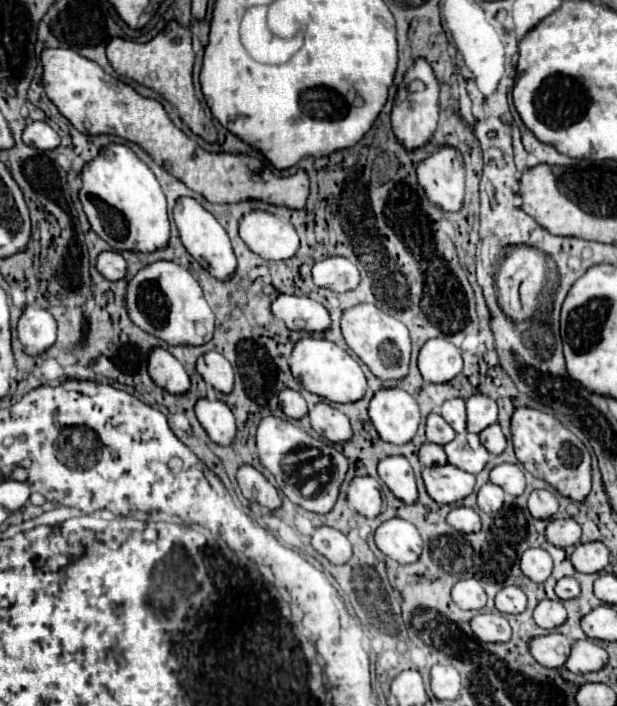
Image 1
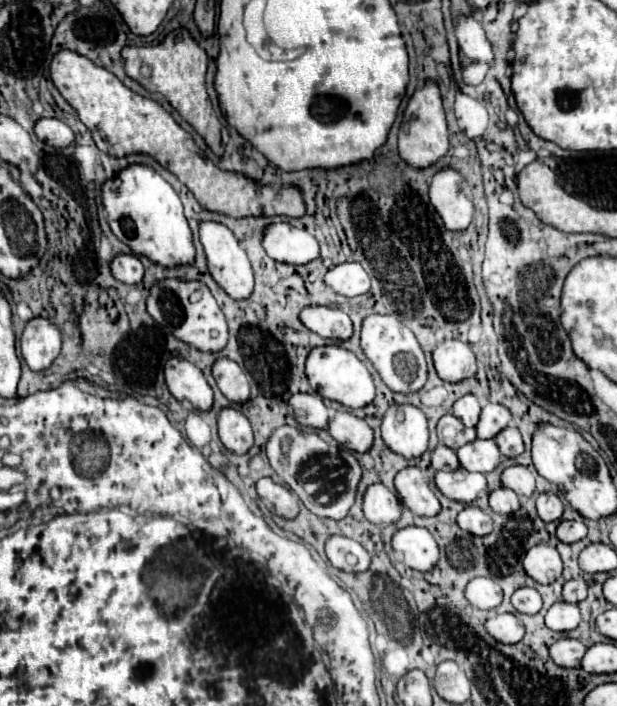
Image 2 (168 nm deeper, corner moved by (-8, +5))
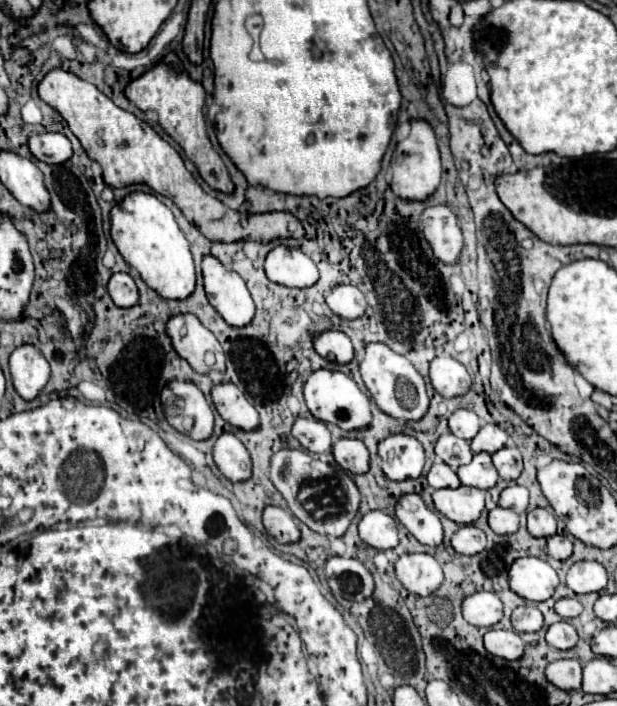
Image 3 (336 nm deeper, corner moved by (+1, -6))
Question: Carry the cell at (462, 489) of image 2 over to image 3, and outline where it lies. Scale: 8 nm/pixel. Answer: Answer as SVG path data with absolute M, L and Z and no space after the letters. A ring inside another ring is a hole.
M471 486L439 488L433 492L435 508L457 524L471 524L485 508L485 492Z

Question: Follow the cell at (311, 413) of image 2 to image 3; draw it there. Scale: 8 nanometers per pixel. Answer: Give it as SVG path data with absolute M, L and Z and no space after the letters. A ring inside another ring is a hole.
M301 416L295 418L293 436L309 452L321 454L325 450L331 450L331 434L321 420L315 420L315 418L309 420L309 418L301 418Z

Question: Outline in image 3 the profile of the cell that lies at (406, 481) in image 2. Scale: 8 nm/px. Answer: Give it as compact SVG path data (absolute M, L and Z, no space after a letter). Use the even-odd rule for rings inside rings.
M403 494L397 500L395 514L399 522L427 546L437 546L443 540L443 528L435 512L431 512L419 494Z

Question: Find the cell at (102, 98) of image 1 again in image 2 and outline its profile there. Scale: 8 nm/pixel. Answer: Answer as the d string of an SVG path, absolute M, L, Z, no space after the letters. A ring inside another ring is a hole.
M62 49L50 63L50 77L62 97L78 111L80 121L90 129L92 139L100 151L112 157L134 153L150 155L154 161L174 173L204 209L238 219L258 215L302 217L306 213L302 195L296 187L262 187L240 173L220 171L210 159L200 153L194 139L172 119L166 109L162 109L156 101L130 91L120 83L116 75L106 71L104 67L94 65L90 59Z

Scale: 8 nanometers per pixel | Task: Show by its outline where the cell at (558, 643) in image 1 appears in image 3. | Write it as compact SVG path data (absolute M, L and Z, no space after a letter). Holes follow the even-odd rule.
M555 660L545 668L545 674L561 690L581 688L581 664L577 660Z

